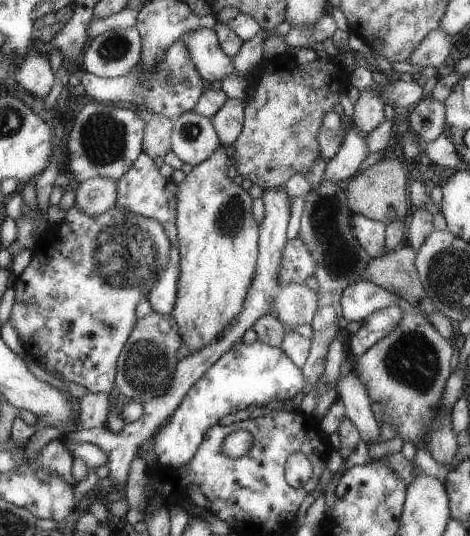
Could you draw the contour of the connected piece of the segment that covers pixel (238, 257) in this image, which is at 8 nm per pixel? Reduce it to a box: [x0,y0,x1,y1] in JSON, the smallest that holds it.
[169,146,258,353]

